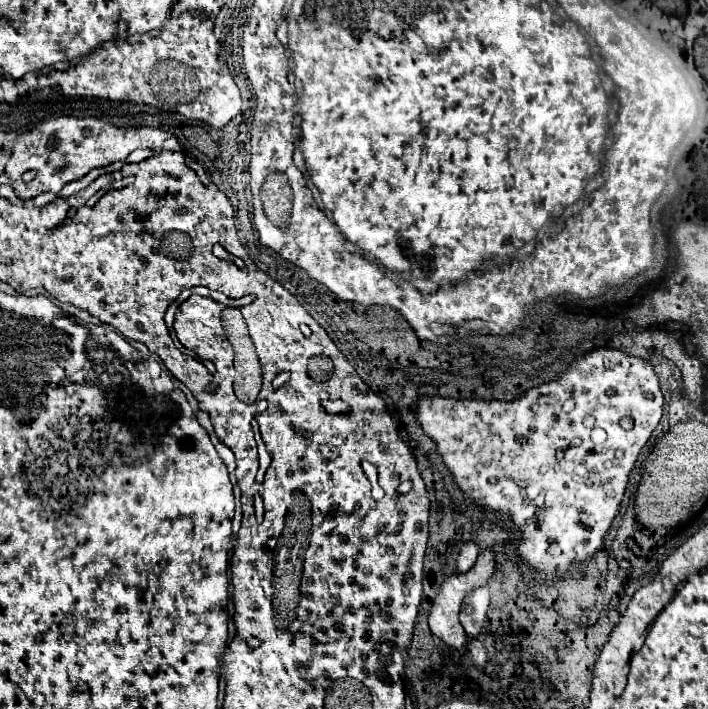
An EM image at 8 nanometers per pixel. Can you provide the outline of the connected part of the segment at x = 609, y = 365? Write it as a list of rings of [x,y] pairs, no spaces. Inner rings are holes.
[[[594,348],[594,350],[590,350],[590,354],[576,356],[570,362],[570,366],[556,380],[544,382],[540,386],[532,386],[528,392],[524,392],[524,396],[518,396],[518,398],[514,398],[510,402],[502,402],[502,400],[454,400],[454,398],[440,398],[440,396],[418,396],[414,406],[412,406],[412,414],[418,420],[418,424],[422,426],[424,434],[430,440],[434,440],[436,450],[442,456],[444,466],[452,474],[454,484],[458,486],[462,496],[470,498],[484,512],[506,514],[510,518],[510,522],[514,524],[516,534],[520,536],[518,542],[516,542],[516,552],[522,556],[524,564],[532,570],[534,582],[552,586],[558,580],[564,580],[564,576],[578,562],[582,562],[582,564],[588,562],[604,546],[606,532],[608,532],[614,516],[620,510],[620,502],[622,502],[624,490],[628,486],[628,476],[630,476],[630,472],[632,472],[632,468],[636,464],[636,458],[638,458],[642,446],[648,442],[652,430],[658,426],[658,422],[662,418],[662,406],[664,406],[664,396],[660,392],[660,382],[658,382],[658,376],[654,372],[654,366],[646,358],[628,356],[628,354],[624,354],[622,350],[616,350],[616,348]],[[532,492],[538,492],[538,502],[534,502]],[[540,502],[550,502],[550,504],[544,504],[546,514],[540,514]]]

